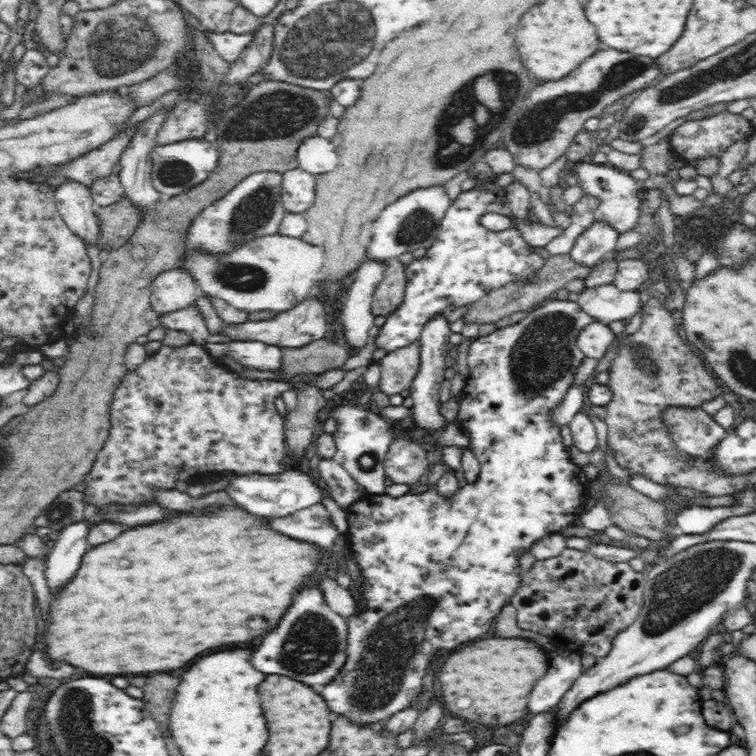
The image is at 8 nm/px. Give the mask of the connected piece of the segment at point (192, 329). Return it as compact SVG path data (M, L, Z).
M194 302L180 311L160 315L160 323L166 329L190 334L194 344L204 346L206 338L210 334L202 318L204 318L204 315L198 311L198 307Z

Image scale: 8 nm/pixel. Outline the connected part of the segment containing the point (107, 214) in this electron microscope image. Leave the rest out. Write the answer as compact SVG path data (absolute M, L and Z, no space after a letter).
M124 194L119 201L108 206L96 207L97 222L100 223L100 247L107 244L109 248L121 247L127 242L142 222L144 214L137 213L128 197Z

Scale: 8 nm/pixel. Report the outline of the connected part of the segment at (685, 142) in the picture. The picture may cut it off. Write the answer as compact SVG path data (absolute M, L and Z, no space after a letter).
M720 110L714 116L700 118L700 120L686 120L674 132L672 136L672 150L683 160L696 160L699 158L714 156L720 157L720 154L736 140L742 140L752 132L752 126L748 120L744 120L740 114L730 114L727 110Z

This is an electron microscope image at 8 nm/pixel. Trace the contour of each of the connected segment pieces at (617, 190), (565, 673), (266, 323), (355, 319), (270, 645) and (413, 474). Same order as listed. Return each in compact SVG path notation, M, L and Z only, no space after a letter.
M596 163L576 164L574 174L578 176L578 184L584 190L584 194L592 194L600 199L598 218L596 218L598 222L608 223L612 230L616 230L618 236L635 227L639 219L640 200L642 200L642 196L638 194L640 182L616 170L616 167L606 168L606 166L596 166Z
M558 646L558 649L547 651L547 656L548 672L530 694L528 710L532 714L552 711L584 671L579 653Z
M307 298L301 303L297 303L294 308L277 313L273 319L228 324L228 328L224 328L222 335L230 337L234 341L259 341L280 348L302 348L312 342L325 339L327 326L324 312L326 312L324 303L320 303L320 300L316 300L316 298Z
M366 260L354 271L352 286L341 298L343 308L340 320L344 327L343 340L351 347L364 348L370 338L370 329L374 327L375 315L371 306L376 287L383 279L388 262Z
M312 588L312 592L304 592L304 596L296 600L296 608L280 620L280 628L276 628L272 636L264 636L252 656L252 664L264 674L284 674L310 686L327 686L346 666L348 627L347 619L326 606L322 590Z
M408 438L395 440L387 452L387 459L384 464L385 476L391 478L396 485L414 484L430 468L426 452L427 447L416 441L410 441Z

